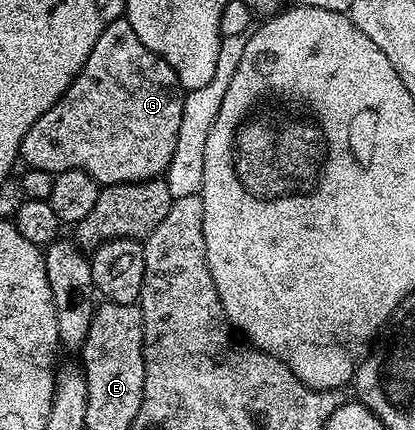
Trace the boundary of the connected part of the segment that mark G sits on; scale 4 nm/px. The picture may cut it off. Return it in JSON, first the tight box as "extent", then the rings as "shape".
{"extent":[20,19,185,187],"shape":[[[124,19],[112,21],[103,35],[95,39],[87,63],[65,94],[46,113],[39,115],[31,131],[23,135],[20,160],[26,161],[24,164],[30,169],[42,169],[54,175],[78,169],[94,177],[102,187],[160,178],[171,163],[171,155],[175,155],[185,94],[175,71],[159,55],[143,47],[131,23]]]}

